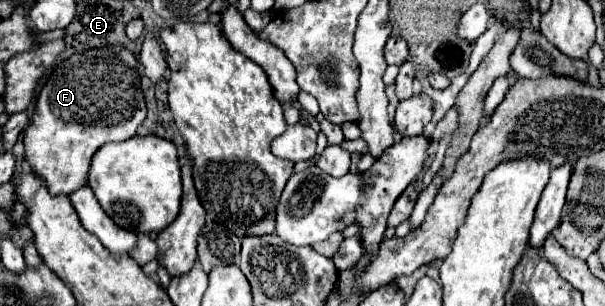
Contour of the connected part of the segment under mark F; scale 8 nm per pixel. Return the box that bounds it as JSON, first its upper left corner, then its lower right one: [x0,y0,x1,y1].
[24,49,146,195]

